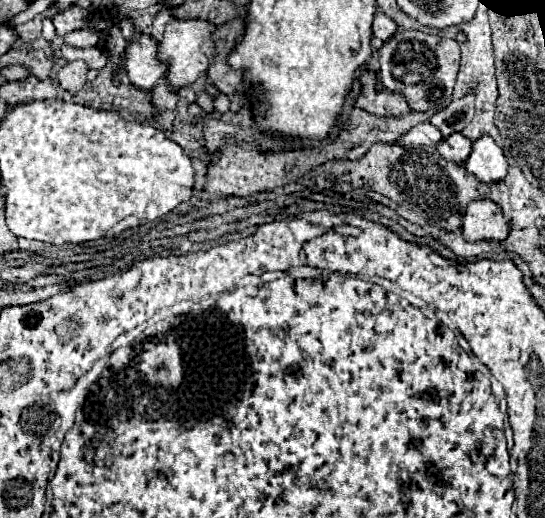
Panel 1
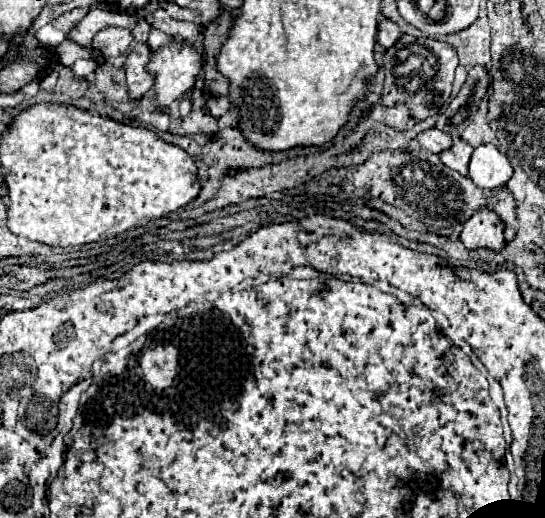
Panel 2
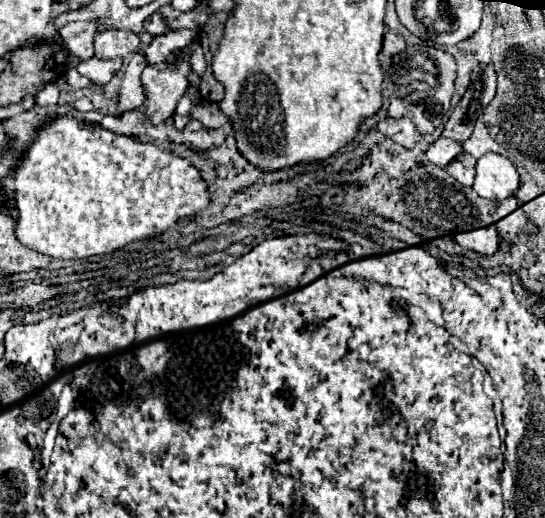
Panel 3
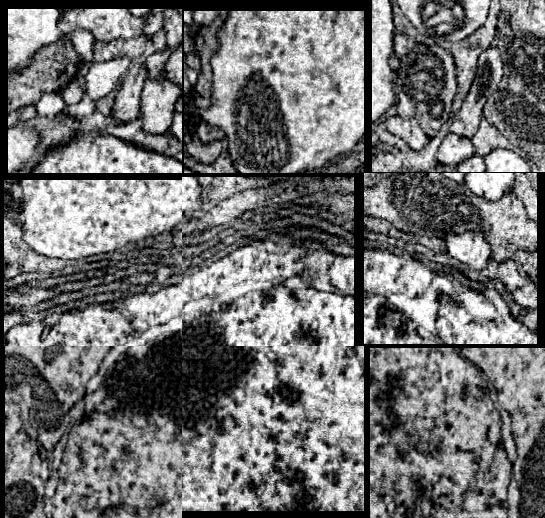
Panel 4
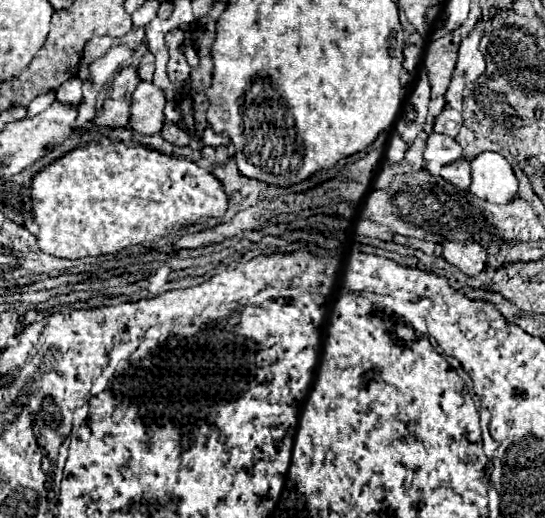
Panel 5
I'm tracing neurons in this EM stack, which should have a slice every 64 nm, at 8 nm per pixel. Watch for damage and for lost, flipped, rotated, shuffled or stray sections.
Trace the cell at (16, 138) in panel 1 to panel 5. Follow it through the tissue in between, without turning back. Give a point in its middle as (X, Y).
(100, 201)

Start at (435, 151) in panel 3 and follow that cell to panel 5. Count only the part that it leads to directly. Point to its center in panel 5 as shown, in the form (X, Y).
(443, 149)

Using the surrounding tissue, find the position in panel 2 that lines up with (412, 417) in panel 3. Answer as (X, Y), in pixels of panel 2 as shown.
(415, 423)

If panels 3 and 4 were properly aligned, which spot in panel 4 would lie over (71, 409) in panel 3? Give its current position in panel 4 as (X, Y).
(82, 421)

